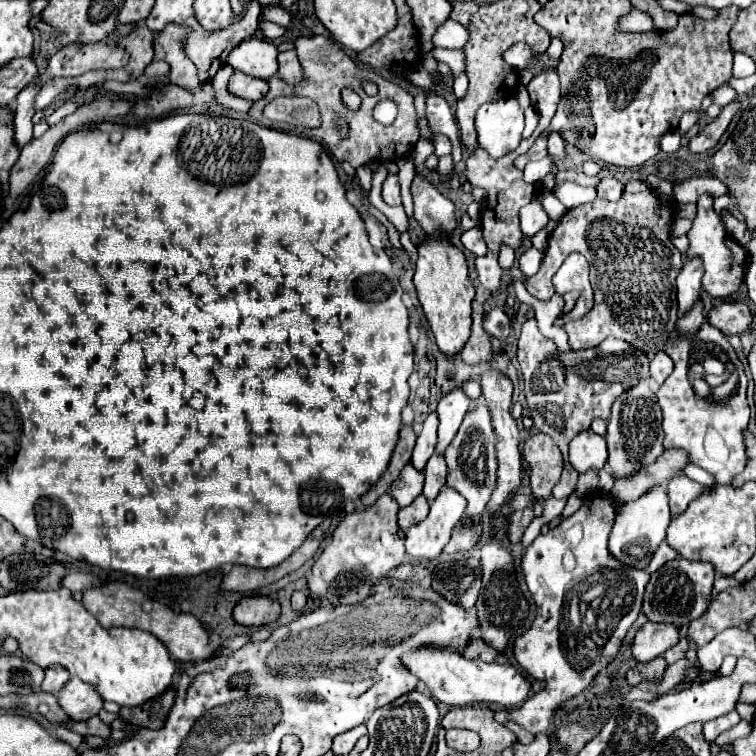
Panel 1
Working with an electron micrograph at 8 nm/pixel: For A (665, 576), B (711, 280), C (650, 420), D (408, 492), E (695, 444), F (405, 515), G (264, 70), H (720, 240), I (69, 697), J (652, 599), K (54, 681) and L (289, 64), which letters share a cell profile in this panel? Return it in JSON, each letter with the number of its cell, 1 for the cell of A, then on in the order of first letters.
{"A":1,"B":2,"C":3,"D":4,"E":5,"F":6,"G":7,"H":2,"I":8,"J":1,"K":9,"L":10}

